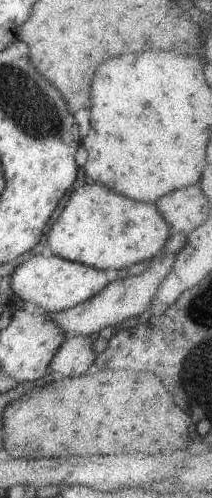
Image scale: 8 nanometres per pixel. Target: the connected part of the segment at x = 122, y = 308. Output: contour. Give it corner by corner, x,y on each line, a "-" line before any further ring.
167,252
161,259
151,260
150,264
141,273
109,283
104,290
86,299
83,303
60,312
46,312
45,314
58,325
58,328
64,331
66,337
81,334
90,336
95,331
99,332
108,325
116,327
123,324
127,319
138,317
151,307
159,286
172,270
176,255
173,252

